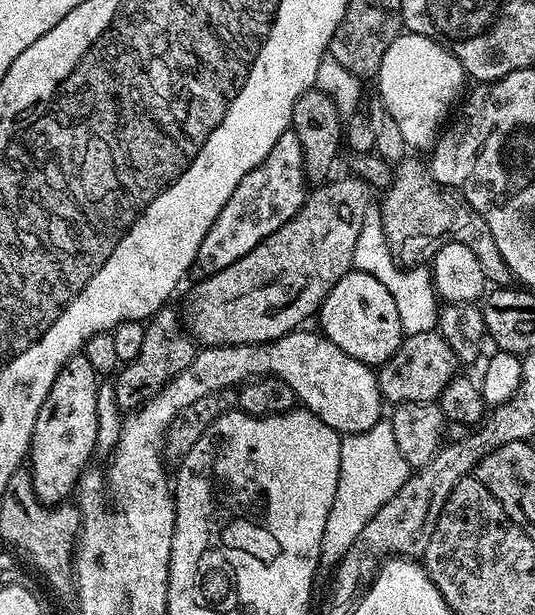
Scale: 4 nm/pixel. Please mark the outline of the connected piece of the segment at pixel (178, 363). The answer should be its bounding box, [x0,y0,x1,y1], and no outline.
[113,307,197,411]

